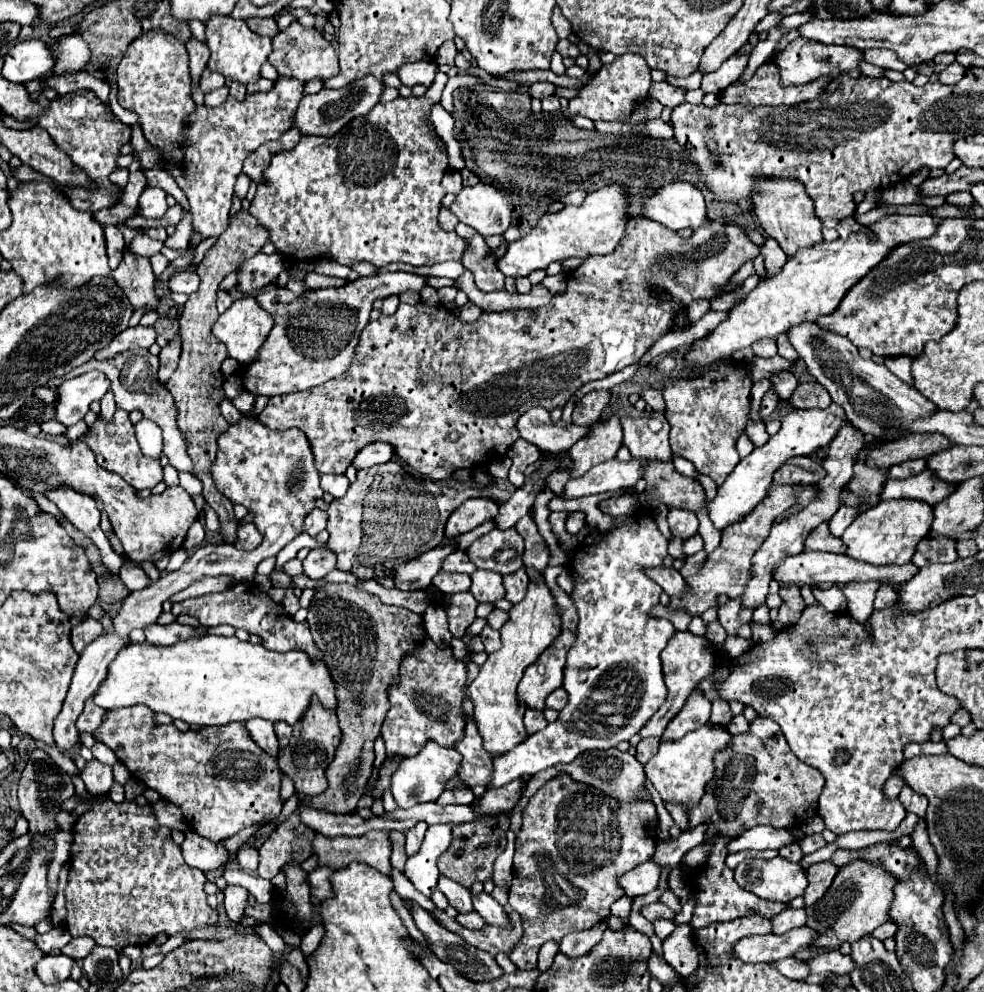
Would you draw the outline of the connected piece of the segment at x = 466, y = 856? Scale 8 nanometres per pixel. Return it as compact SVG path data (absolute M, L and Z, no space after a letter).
M495 819L473 821L473 823L465 823L465 825L453 825L453 843L439 857L437 867L439 867L441 875L447 875L449 879L471 889L473 883L477 883L477 881L485 883L487 879L493 877L493 863L503 853L505 845L507 845L505 831L499 827L499 823Z

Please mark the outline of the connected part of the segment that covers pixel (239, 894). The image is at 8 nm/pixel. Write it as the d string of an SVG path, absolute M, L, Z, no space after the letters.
M227 885L227 889L223 893L225 893L225 899L223 899L225 911L227 911L229 919L233 923L237 923L239 917L243 917L243 909L247 905L249 891L245 887L241 887L241 885Z

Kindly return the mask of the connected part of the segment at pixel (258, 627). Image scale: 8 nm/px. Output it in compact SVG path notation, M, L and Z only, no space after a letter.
M237 583L221 593L209 593L209 595L201 595L195 599L185 599L181 603L173 603L171 609L173 615L191 615L197 617L201 625L205 627L215 627L215 625L233 625L235 629L245 629L249 633L255 633L263 639L263 647L271 649L271 651L293 651L293 649L301 649L307 655L311 655L313 659L321 659L323 653L317 649L311 631L309 631L309 623L297 623L291 619L291 615L285 613L281 603L275 603L265 591L261 591L257 585L251 583Z

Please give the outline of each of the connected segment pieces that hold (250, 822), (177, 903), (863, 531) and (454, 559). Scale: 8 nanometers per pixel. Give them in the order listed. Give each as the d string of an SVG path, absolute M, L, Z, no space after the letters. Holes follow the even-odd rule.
M133 705L107 711L93 737L109 745L135 779L177 805L189 827L209 841L223 841L247 827L263 827L281 815L277 759L249 737L243 723L179 731L175 725L157 725L145 705Z
M111 799L107 801L101 801L101 803L95 803L91 811L87 811L85 815L81 815L75 825L73 825L73 845L71 845L71 869L69 869L69 885L65 889L65 897L67 897L67 931L73 935L73 937L79 937L79 935L89 935L97 941L97 945L105 945L105 947L113 947L117 951L121 951L123 947L127 945L145 945L149 941L153 941L155 935L159 933L167 933L167 935L175 935L175 933L181 933L181 931L193 931L195 927L203 927L203 925L209 925L209 923L215 923L217 921L217 911L211 909L207 905L207 895L203 891L203 885L205 885L205 873L199 871L199 869L191 869L183 857L181 857L181 849L179 845L173 843L171 839L171 829L169 827L163 827L157 823L155 815L153 815L153 809L151 805L145 805L145 807L139 807L137 803L131 803L131 801L123 801L123 803L113 803ZM129 851L139 851L139 859L133 857Z
M893 499L879 501L873 509L867 509L853 521L845 533L843 543L847 545L847 555L853 559L861 559L873 565L903 565L909 563L917 543L929 533L929 525L933 523L933 505L925 501L909 501L909 499Z
M455 551L451 553L445 561L443 561L443 571L451 571L451 573L475 573L477 567L473 565L473 561L469 561L467 551Z

